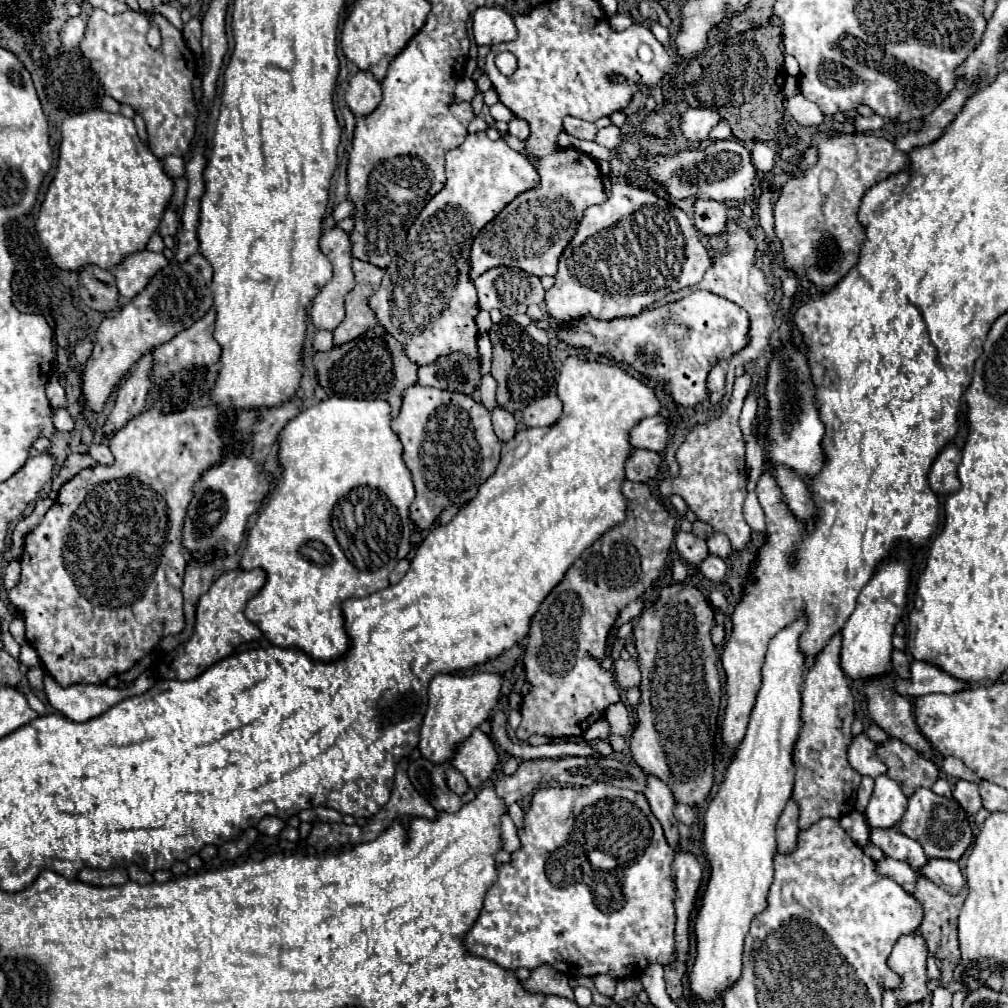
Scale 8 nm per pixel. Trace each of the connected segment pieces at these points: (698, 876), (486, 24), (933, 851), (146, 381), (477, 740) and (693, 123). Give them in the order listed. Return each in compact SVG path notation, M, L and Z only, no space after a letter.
M676 851L672 863L672 877L676 885L676 949L688 953L688 919L702 881L702 867L690 851Z
M480 7L472 15L472 35L478 45L496 45L514 41L516 27L502 7Z
M916 789L916 793L908 799L908 809L900 819L900 831L910 839L918 841L928 859L940 857L956 861L972 843L972 829L966 811L954 799L940 797L930 789Z
M144 353L130 371L130 377L122 381L116 393L116 405L104 425L106 437L110 437L116 429L124 427L132 417L136 417L142 411L150 385L152 385L152 353Z
M476 729L464 745L460 745L456 757L452 759L452 765L466 777L472 789L482 787L482 783L494 771L496 763L498 763L498 753L494 749L494 743L480 729Z
M686 109L678 119L678 129L688 141L706 141L710 129L720 121L720 115L710 109Z

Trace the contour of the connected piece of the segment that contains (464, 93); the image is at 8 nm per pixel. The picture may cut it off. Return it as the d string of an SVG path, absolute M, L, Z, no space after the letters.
M464 77L462 81L458 81L458 83L456 83L454 99L456 99L456 101L472 101L474 93L476 93L476 83L474 83L472 79Z

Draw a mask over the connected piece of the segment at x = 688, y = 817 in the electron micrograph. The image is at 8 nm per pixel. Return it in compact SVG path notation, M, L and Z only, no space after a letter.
M676 803L674 807L674 817L686 825L692 825L694 823L694 811L690 805L684 805L684 803Z

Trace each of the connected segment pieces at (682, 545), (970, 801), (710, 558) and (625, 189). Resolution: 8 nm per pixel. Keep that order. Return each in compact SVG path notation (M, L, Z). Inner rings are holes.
M682 529L676 533L676 549L682 555L682 559L692 565L698 565L700 557L704 557L704 553L708 553L706 541L702 537L698 537L694 533L686 533Z
M958 781L954 787L954 799L970 813L976 813L982 807L980 801L980 793L978 793L978 785L976 783L968 783L968 781Z
M708 553L708 555L704 557L704 561L698 565L698 569L702 571L702 575L704 575L706 579L710 579L710 581L714 581L714 583L724 581L726 565L724 565L724 561L722 561L718 555L714 555L714 553Z
M618 177L612 183L608 201L586 209L576 237L564 249L556 285L546 291L546 309L558 323L568 323L582 315L596 319L636 315L660 301L664 293L688 287L688 269L708 269L710 265L712 259L698 239L692 219L682 209Z

